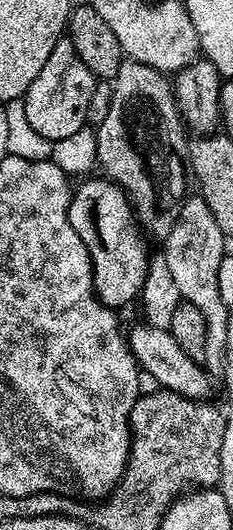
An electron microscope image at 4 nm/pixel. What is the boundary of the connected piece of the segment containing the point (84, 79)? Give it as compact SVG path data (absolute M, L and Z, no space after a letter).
M64 37L53 45L53 53L45 60L41 73L37 73L33 85L29 85L22 101L25 105L25 117L29 117L29 125L41 133L41 137L52 141L61 137L69 137L77 133L87 122L87 110L91 107L91 98L95 95L97 80L94 73L77 57L77 49L73 49L73 41Z

